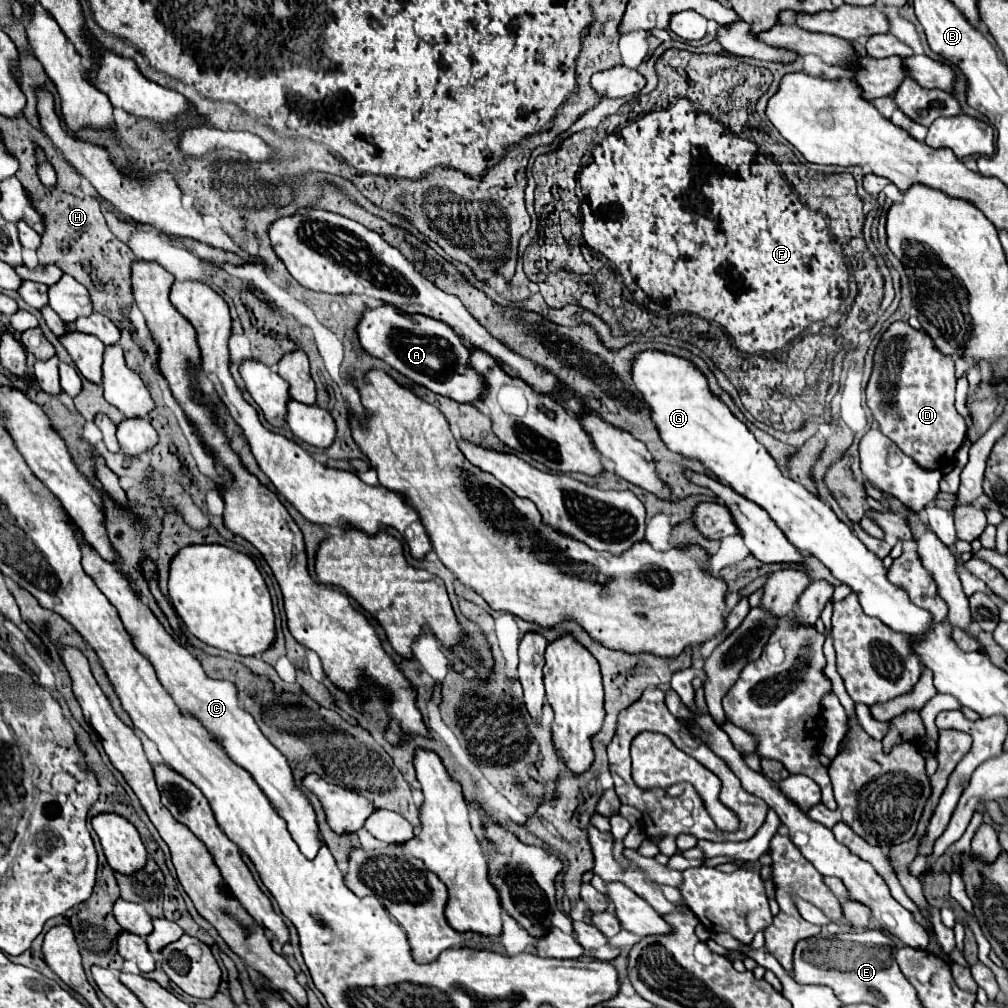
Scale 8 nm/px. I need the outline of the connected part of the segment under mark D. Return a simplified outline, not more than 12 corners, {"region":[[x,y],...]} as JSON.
{"region":[[895,321],[867,407],[923,469],[955,463],[967,425],[955,363]]}

